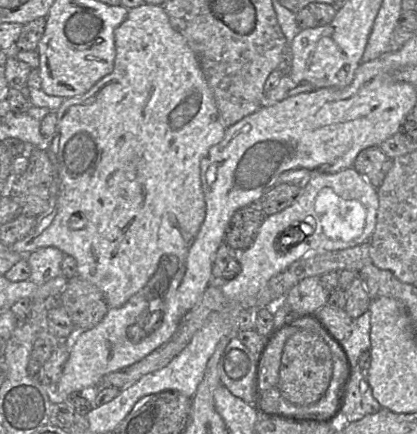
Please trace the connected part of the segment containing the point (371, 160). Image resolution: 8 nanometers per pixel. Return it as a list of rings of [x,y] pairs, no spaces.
[[[376,146],[362,150],[353,164],[353,168],[376,189],[383,183],[391,166],[392,160]]]

